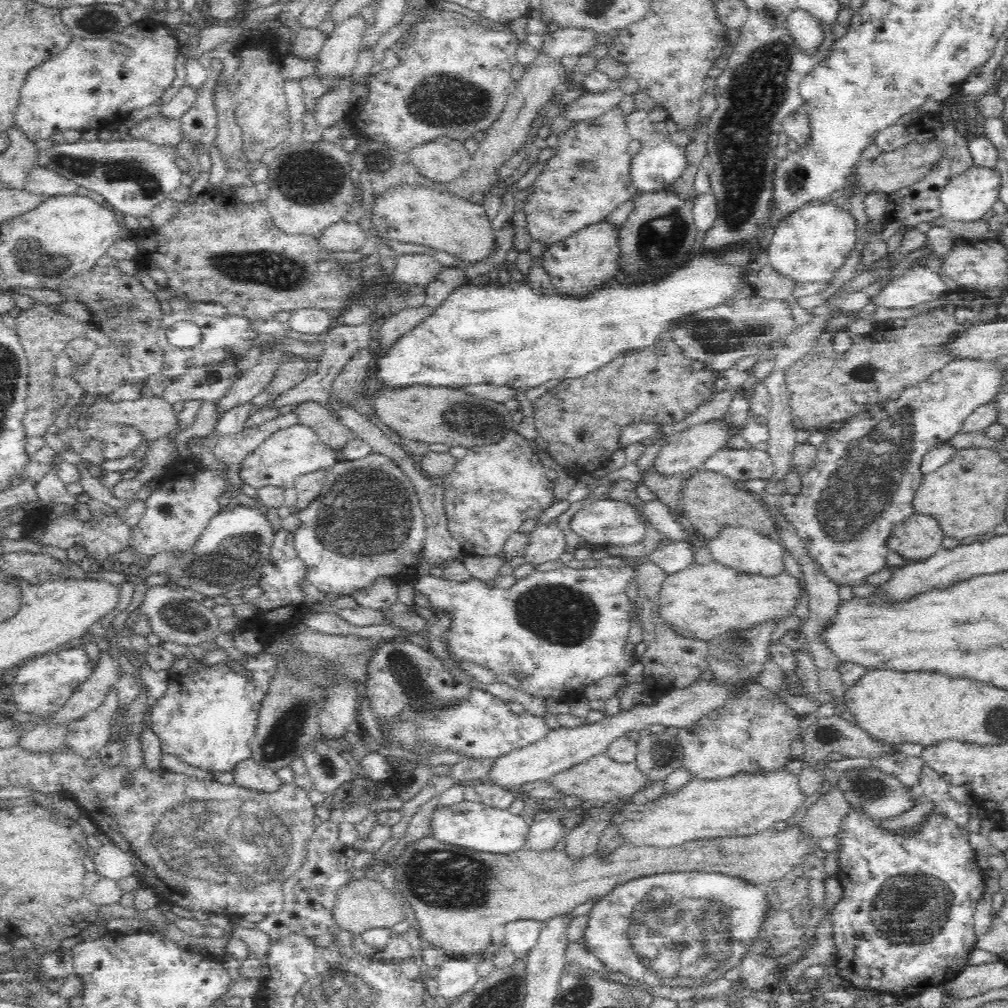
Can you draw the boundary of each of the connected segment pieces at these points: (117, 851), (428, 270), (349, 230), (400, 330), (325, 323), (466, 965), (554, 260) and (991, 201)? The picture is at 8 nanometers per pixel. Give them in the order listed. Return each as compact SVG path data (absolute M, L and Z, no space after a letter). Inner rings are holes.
M116 844L102 845L94 856L95 872L118 881L136 874L136 858Z
M399 255L395 266L396 281L427 286L434 282L444 265L430 255Z
M342 221L323 230L319 243L330 252L360 252L366 244L366 232L358 224Z
M427 304L421 307L411 307L399 312L393 317L386 318L379 326L376 334L376 344L393 345L399 338L411 333L419 324L432 316L437 309Z
M305 307L304 310L295 310L288 321L296 332L323 336L333 326L335 314L318 307Z
M449 959L442 962L436 977L440 996L452 1004L466 992L472 991L479 981L476 968L477 963L473 959Z
M607 222L599 225L588 226L587 229L549 245L540 257L540 266L551 279L556 294L568 298L568 300L584 301L592 294L618 282L614 278L618 270L618 258L620 251L617 248L617 234Z
M974 167L956 176L942 191L939 217L950 222L976 222L999 200L1001 174Z

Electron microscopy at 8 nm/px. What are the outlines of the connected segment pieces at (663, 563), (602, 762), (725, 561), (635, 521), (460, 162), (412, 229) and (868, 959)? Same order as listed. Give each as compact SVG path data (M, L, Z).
M663 539L650 552L647 561L671 575L688 568L693 562L694 553L695 551L688 541L666 541Z
M606 753L590 758L569 770L561 771L559 774L546 778L550 786L557 788L560 796L577 796L591 804L606 803L618 798L637 797L638 790L646 786L648 778L637 768L637 764L620 764L614 762Z
M741 524L722 526L714 538L704 539L704 546L710 550L714 562L718 565L740 571L746 574L774 575L784 570L782 556L785 547L777 539L762 534Z
M600 498L592 500L583 505L581 509L571 519L571 529L596 546L606 546L606 544L634 544L644 538L645 528L641 512L637 511L631 504L623 501L616 501L610 498Z
M446 137L414 148L409 156L424 177L443 185L457 181L473 160L463 144Z
M402 186L385 193L384 198L375 202L375 218L372 223L372 226L379 230L382 239L422 244L438 251L443 250L448 256L452 255L461 260L464 266L486 261L495 253L496 231L498 230L494 229L492 219L486 215L484 206L469 202L447 190L436 191L426 187Z
M852 802L850 803L850 807L848 808L848 814L842 818L842 822L839 826L838 834L834 836L836 838L837 843L837 849L836 849L836 858L838 858L838 871L834 875L838 882L840 883L840 886L843 889L843 895L840 899L840 902L835 906L833 912L830 914L830 921L832 925L833 930L833 938L835 939L835 954L834 956L837 957L837 968L839 971L839 974L849 983L853 984L854 986L860 986L864 989L875 989L876 991L883 991L883 992L890 992L895 994L898 997L908 997L908 996L914 996L919 995L923 990L926 990L928 987L936 987L936 984L940 984L940 982L946 982L946 980L952 980L955 976L958 976L964 968L966 968L966 965L968 965L968 960L970 958L970 952L976 947L977 944L977 935L974 933L974 914L976 912L976 906L978 903L978 900L982 898L985 893L986 884L984 883L984 867L982 862L979 861L980 857L977 854L977 851L973 849L973 845L970 842L970 839L967 837L967 835L962 834L960 831L960 827L954 822L951 818L948 818L946 815L940 813L935 807L932 808L932 810L927 814L926 819L922 821L922 824L920 823L920 826L916 828L916 830L910 830L910 832L902 832L903 829L908 828L902 828L899 830L888 830L888 828L882 828L882 824L880 823L882 820L886 819L886 816L882 816L882 818L875 818L875 814L871 813L871 810L867 810L867 806L863 806L863 803L856 803Z

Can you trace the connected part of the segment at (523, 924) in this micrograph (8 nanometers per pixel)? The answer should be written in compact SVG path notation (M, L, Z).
M519 920L504 927L504 944L510 948L516 960L526 961L544 930L544 923L537 920Z

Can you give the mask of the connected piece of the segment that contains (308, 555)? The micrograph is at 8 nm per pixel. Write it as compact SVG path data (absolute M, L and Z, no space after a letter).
M374 452L358 461L348 461L341 458L338 463L328 470L327 481L324 488L321 490L321 494L313 499L312 502L309 502L308 506L298 510L295 515L298 518L298 522L300 522L300 526L292 532L294 546L297 550L297 555L306 565L307 580L320 591L323 591L324 593L334 592L339 595L347 594L353 596L354 593L374 586L380 579L388 579L396 586L402 584L402 582L410 582L413 588L415 588L415 584L421 576L418 575L416 571L413 571L413 568L416 566L418 556L422 554L425 547L427 538L427 518L416 497L415 488L412 486L410 479L408 479L408 477L406 477L390 459Z

